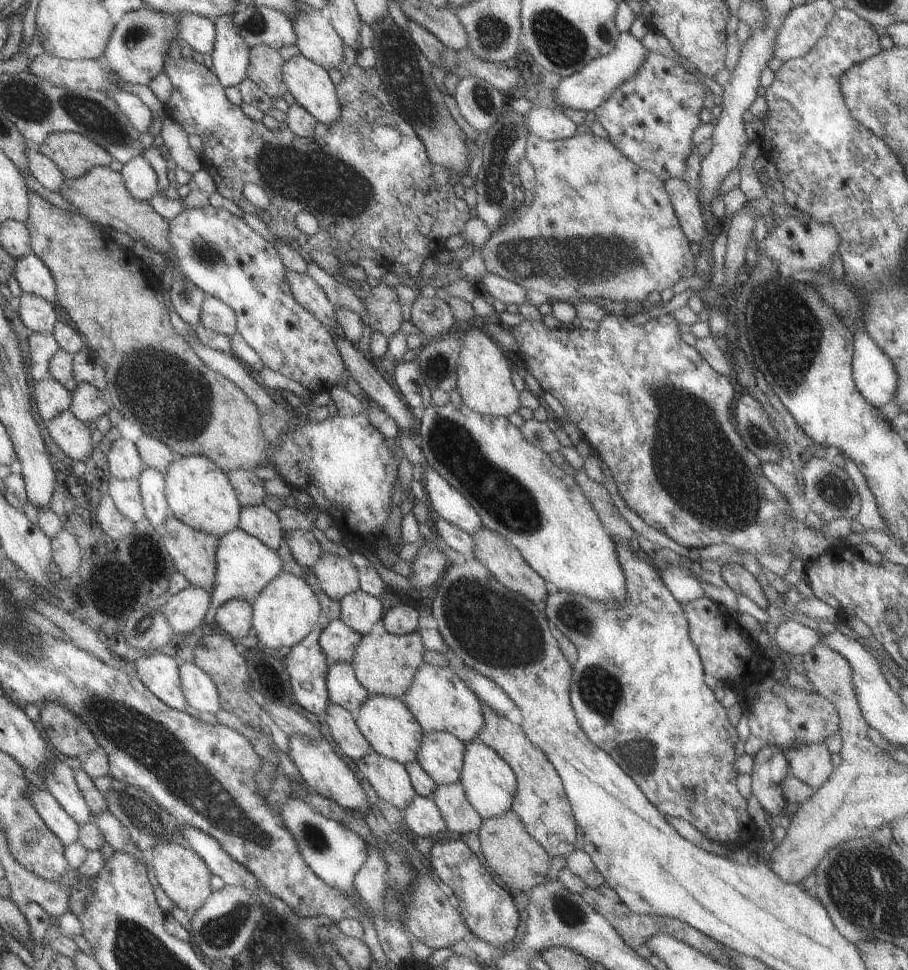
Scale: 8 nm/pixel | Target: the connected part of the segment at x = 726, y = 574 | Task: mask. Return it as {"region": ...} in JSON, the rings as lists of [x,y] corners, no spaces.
{"region":[[[728,561],[720,567],[719,571],[727,586],[736,594],[747,596],[764,610],[771,610],[758,579],[744,565]]]}

